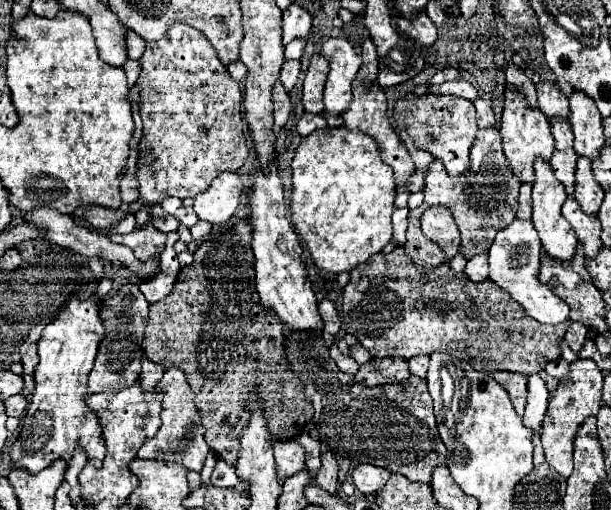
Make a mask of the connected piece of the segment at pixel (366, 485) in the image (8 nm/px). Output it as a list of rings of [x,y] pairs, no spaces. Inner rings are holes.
[[[359,464],[353,470],[353,484],[363,494],[375,494],[377,490],[381,490],[381,486],[385,486],[389,476],[391,476],[389,470],[383,470],[371,464]]]

